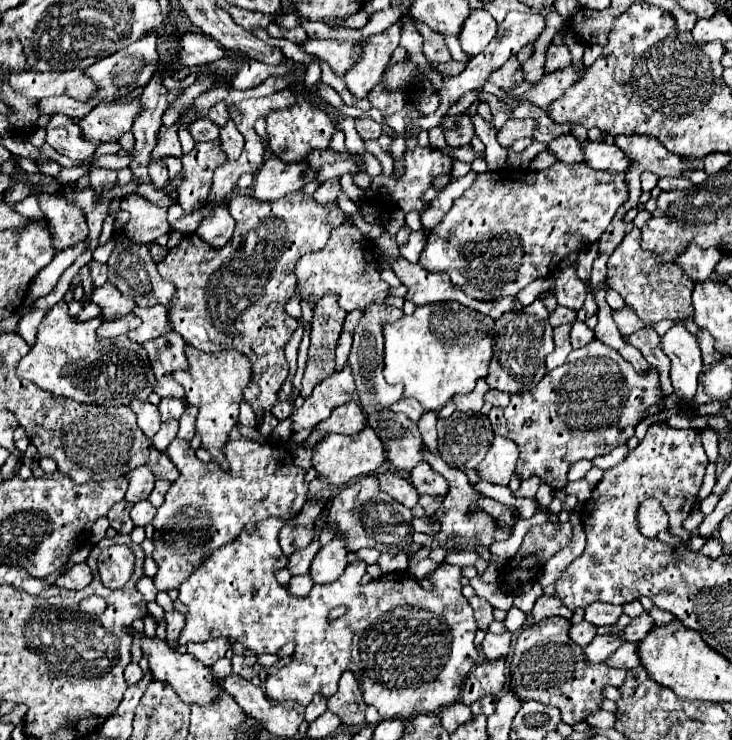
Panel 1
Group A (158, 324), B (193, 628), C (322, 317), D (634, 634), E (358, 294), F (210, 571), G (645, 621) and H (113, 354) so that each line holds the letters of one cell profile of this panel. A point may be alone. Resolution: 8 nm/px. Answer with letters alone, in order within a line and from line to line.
A
B F
C
D G
E
H

